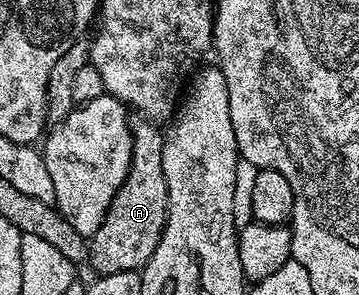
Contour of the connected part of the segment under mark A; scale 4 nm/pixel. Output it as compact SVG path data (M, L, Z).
M140 116L129 118L129 131L133 137L129 171L99 224L99 232L88 239L87 262L97 269L98 275L144 268L163 236L165 218L169 214L167 176L163 176L164 133L149 119Z

